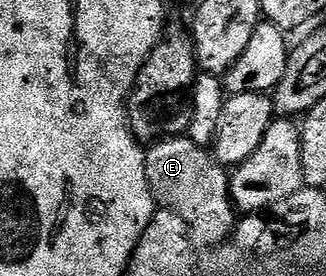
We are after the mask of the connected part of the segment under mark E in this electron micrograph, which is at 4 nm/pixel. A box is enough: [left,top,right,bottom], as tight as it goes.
[145,136,239,247]

